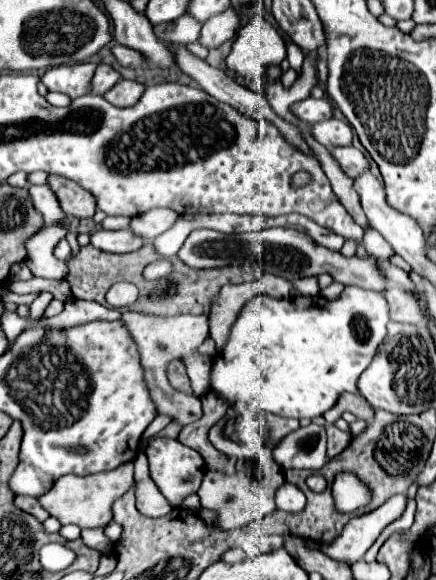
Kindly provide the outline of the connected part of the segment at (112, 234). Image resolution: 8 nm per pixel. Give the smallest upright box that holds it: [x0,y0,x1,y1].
[90,230,142,254]

